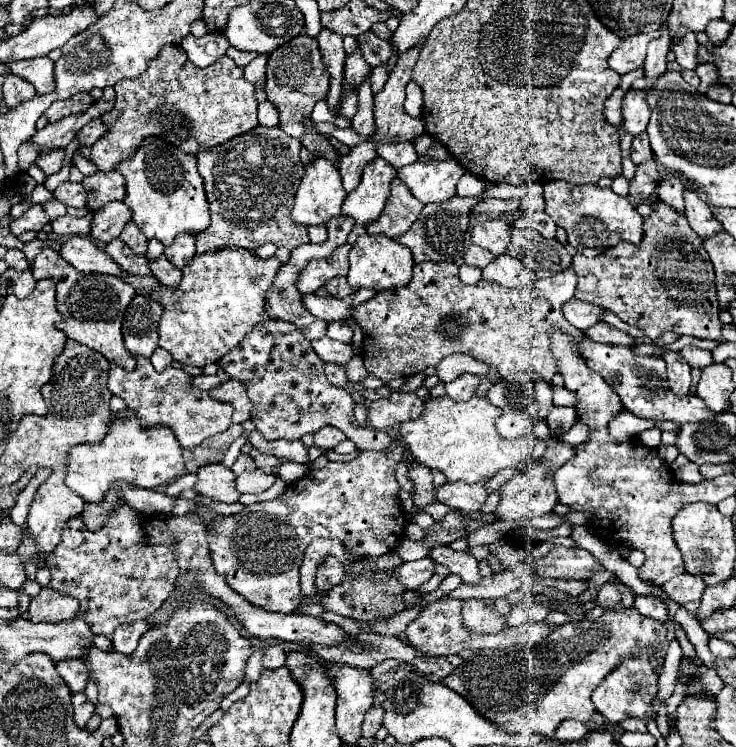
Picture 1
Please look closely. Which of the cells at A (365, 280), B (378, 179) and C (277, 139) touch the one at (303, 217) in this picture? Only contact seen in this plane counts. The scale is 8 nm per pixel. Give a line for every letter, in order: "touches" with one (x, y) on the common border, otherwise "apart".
A: apart
B: touches (342, 204)
C: touches (294, 200)

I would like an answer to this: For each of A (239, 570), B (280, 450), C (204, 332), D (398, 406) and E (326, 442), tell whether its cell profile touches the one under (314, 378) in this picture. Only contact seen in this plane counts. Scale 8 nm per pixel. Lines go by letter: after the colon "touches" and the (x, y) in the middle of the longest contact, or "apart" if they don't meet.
A: touches (379, 450)
B: touches (276, 438)
C: touches (244, 336)
D: touches (374, 428)
E: touches (333, 426)

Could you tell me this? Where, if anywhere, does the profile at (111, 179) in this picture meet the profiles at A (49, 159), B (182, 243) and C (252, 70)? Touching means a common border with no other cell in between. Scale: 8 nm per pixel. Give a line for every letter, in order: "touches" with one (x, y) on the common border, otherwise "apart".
A: apart
B: apart
C: apart

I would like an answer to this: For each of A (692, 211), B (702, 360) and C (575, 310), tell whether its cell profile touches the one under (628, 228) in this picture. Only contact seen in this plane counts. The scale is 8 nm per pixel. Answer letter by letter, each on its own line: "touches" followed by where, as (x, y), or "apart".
A: apart
B: apart
C: apart

